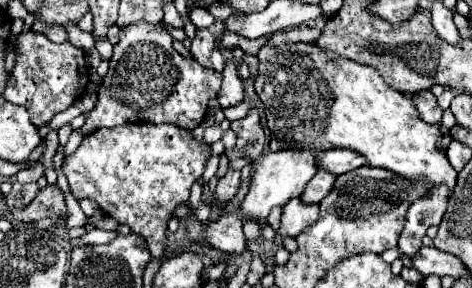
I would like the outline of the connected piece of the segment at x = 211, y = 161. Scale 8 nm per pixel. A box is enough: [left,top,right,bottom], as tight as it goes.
[201,156,220,183]

